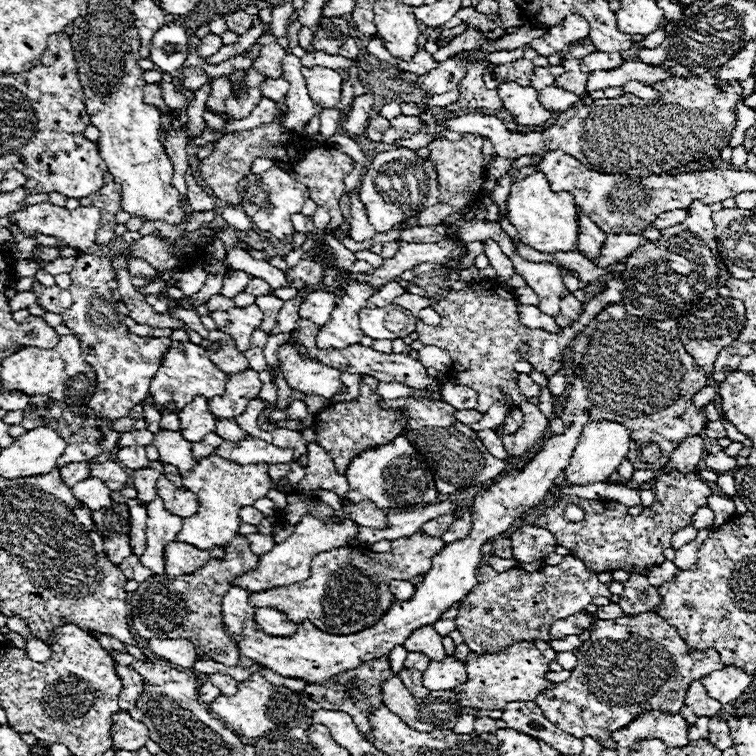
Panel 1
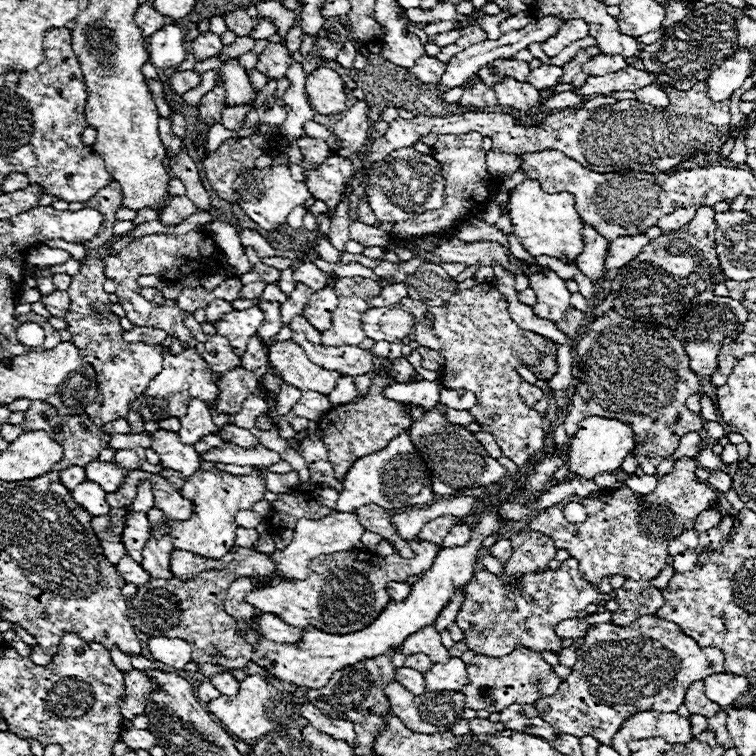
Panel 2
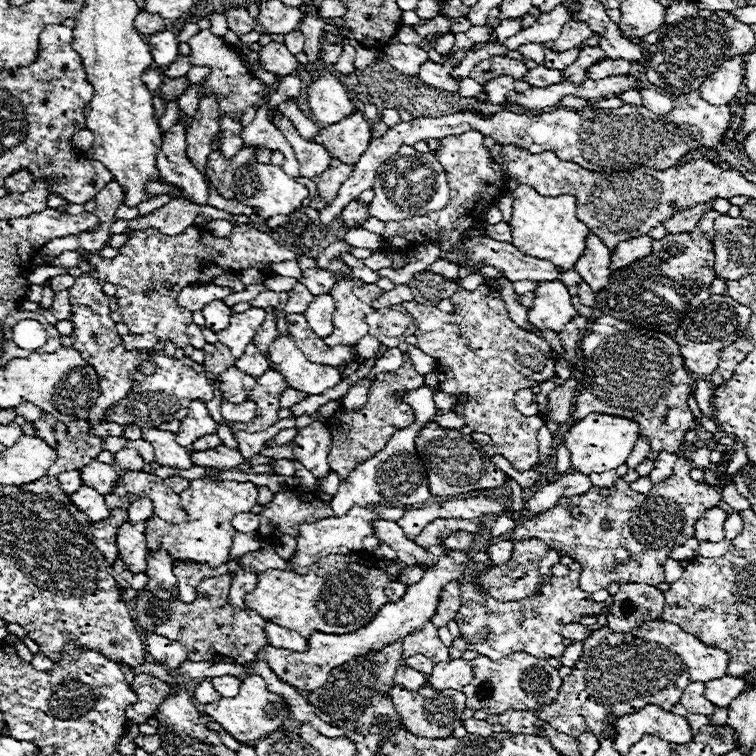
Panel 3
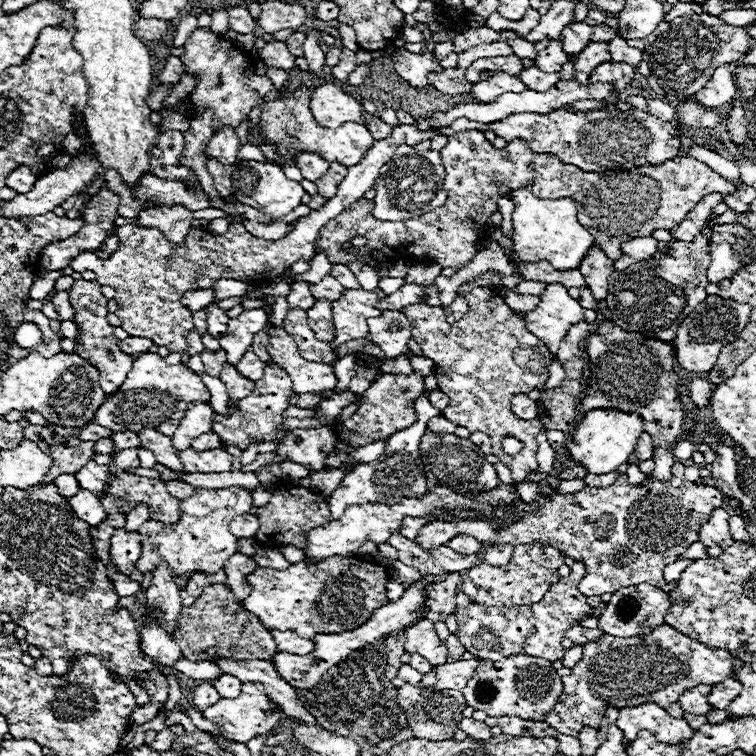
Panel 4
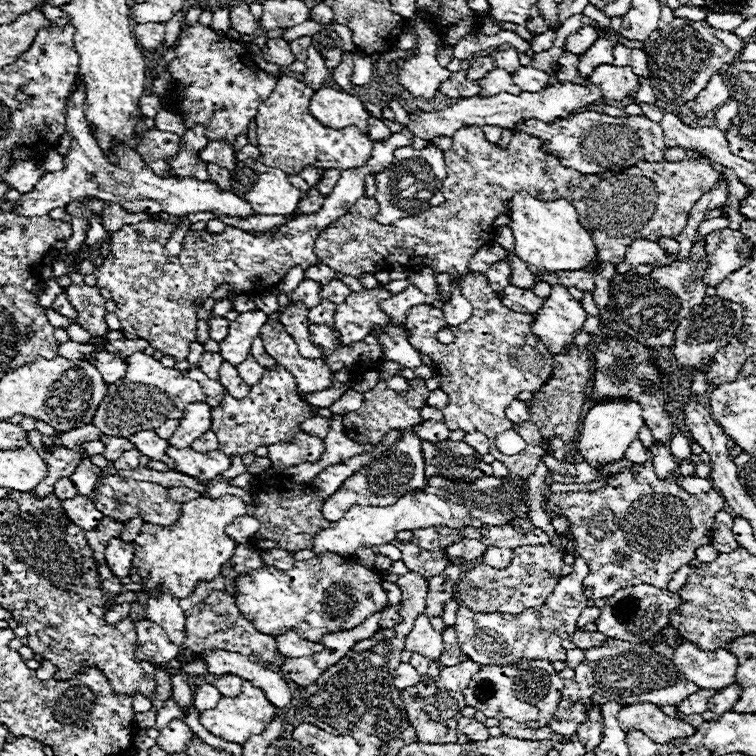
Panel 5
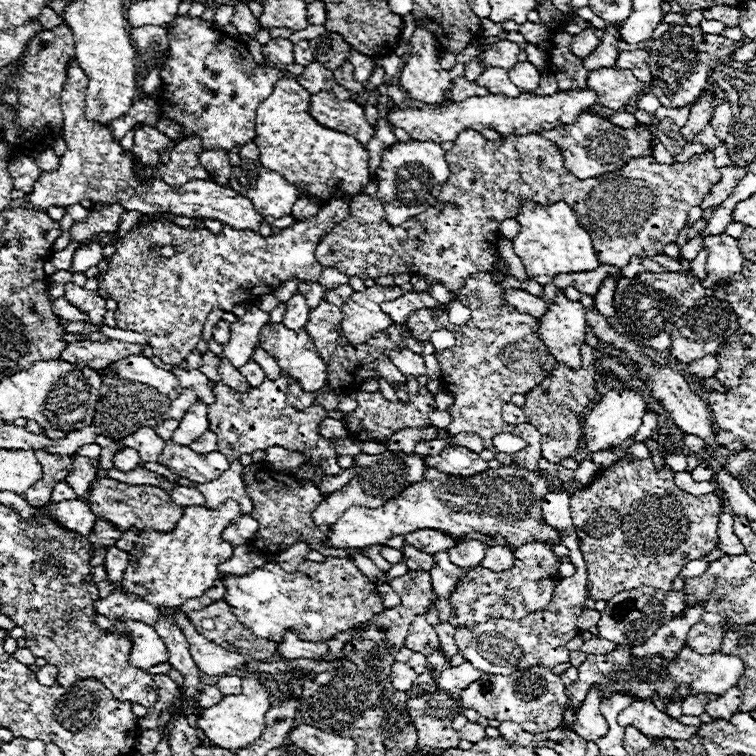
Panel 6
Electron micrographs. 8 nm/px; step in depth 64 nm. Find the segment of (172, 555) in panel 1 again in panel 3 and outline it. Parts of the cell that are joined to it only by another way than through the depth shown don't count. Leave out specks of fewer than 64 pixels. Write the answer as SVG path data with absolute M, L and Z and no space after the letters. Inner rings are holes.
M236 532L233 545L230 551L229 560L239 557L242 554L260 549L261 540L256 532L241 533ZM174 562L174 576L178 580L180 596L184 602L194 600L194 588L202 578L216 577L228 572L227 563L217 568L210 568L208 564L200 562Z

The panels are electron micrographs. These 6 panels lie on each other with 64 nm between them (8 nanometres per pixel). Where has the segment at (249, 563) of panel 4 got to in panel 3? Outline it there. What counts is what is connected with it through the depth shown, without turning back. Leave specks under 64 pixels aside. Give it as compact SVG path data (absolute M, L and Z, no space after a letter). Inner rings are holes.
M232 560L228 562L230 566L230 572L234 572L232 576L232 586L230 586L230 594L228 594L228 602L240 610L246 610L246 604L244 604L244 594L254 590L256 588L256 582L258 582L258 576L254 572L244 572L240 570L238 562Z

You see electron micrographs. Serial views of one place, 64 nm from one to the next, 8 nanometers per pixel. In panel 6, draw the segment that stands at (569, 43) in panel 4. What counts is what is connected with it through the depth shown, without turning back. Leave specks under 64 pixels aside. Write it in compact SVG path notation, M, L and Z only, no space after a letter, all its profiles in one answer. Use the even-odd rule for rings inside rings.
M586 28L580 34L574 34L574 38L570 42L570 52L578 58L584 58L592 52L592 48L596 48L598 42L600 42L600 38L594 34L594 30Z

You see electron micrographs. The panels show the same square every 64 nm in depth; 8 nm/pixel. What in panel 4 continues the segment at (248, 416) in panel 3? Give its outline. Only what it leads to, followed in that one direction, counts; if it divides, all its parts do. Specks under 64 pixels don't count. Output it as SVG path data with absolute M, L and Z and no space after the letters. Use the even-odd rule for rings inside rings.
M202 374L202 380L206 384L206 388L212 392L212 408L218 412L218 414L226 414L226 416L232 416L234 414L234 408L230 406L228 408L228 396L226 396L226 390L224 390L224 384L220 382L220 378L212 378L208 374Z

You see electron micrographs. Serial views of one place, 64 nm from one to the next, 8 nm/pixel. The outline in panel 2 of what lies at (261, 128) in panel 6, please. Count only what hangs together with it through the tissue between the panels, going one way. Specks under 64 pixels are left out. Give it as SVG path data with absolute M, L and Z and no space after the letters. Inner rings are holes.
M356 100L350 110L344 112L344 118L338 120L332 128L332 134L346 142L346 146L338 148L336 154L348 158L352 152L360 152L360 148L368 140L370 124L372 122L368 118L368 104L364 100Z

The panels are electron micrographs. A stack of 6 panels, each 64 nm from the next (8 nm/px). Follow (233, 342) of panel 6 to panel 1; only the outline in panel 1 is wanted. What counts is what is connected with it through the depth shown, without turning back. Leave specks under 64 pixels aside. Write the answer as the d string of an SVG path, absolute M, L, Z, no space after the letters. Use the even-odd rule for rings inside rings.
M256 304L246 308L230 308L226 312L216 310L210 314L218 326L218 330L230 334L238 346L238 350L246 352L250 348L250 336L254 328L262 322L262 312Z

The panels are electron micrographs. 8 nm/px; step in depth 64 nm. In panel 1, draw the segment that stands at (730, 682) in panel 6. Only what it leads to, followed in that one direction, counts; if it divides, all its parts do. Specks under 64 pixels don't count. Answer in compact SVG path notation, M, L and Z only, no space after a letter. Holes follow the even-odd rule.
M640 612L636 616L622 616L616 620L598 620L594 624L592 636L574 652L578 662L572 670L570 678L556 684L550 690L544 690L536 696L536 704L544 708L544 714L552 724L564 728L564 732L584 738L592 736L600 742L602 748L614 750L616 742L612 740L612 732L628 726L634 722L640 714L658 710L664 714L678 714L684 706L684 694L686 688L704 676L708 676L714 670L724 668L720 654L716 654L712 648L704 652L688 652L686 642L678 636L678 632L666 624L656 612Z

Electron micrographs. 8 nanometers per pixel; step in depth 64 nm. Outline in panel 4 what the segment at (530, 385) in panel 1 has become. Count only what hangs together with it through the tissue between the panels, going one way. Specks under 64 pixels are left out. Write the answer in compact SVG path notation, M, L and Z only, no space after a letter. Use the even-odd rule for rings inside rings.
M516 394L512 398L512 412L520 418L536 418L536 414L538 414L536 400L528 398L526 394Z

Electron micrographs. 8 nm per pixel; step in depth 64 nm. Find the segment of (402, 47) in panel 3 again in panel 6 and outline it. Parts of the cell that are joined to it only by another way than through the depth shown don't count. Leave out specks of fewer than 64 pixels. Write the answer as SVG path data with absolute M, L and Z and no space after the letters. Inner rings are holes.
M410 56L400 68L400 86L426 104L444 100L444 90L452 84L448 70L442 70L438 56Z

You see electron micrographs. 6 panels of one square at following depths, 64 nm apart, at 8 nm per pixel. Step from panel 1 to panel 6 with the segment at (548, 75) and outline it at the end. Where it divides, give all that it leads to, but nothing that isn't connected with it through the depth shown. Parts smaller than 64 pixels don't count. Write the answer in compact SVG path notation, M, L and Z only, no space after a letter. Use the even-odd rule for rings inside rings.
M518 62L516 68L508 70L508 76L522 92L536 90L542 80L542 72L536 66L532 66L530 62Z

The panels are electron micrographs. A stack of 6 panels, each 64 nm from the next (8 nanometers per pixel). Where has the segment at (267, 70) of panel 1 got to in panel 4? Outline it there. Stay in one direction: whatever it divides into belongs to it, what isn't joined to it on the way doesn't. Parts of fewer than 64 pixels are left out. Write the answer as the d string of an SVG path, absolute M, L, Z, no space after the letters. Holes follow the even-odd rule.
M278 40L268 42L260 50L260 60L264 62L264 66L280 68L280 70L286 70L286 72L290 72L294 68L294 56L288 52L286 42L278 42Z

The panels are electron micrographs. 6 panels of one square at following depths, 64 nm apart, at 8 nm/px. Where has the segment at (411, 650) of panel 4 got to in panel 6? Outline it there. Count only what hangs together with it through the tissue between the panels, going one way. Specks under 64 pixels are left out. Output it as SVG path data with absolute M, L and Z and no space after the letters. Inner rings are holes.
M416 616L410 626L404 646L414 652L420 652L424 656L432 656L434 652L440 650L440 640L438 640L438 634L434 632L434 628L426 622L426 618Z

